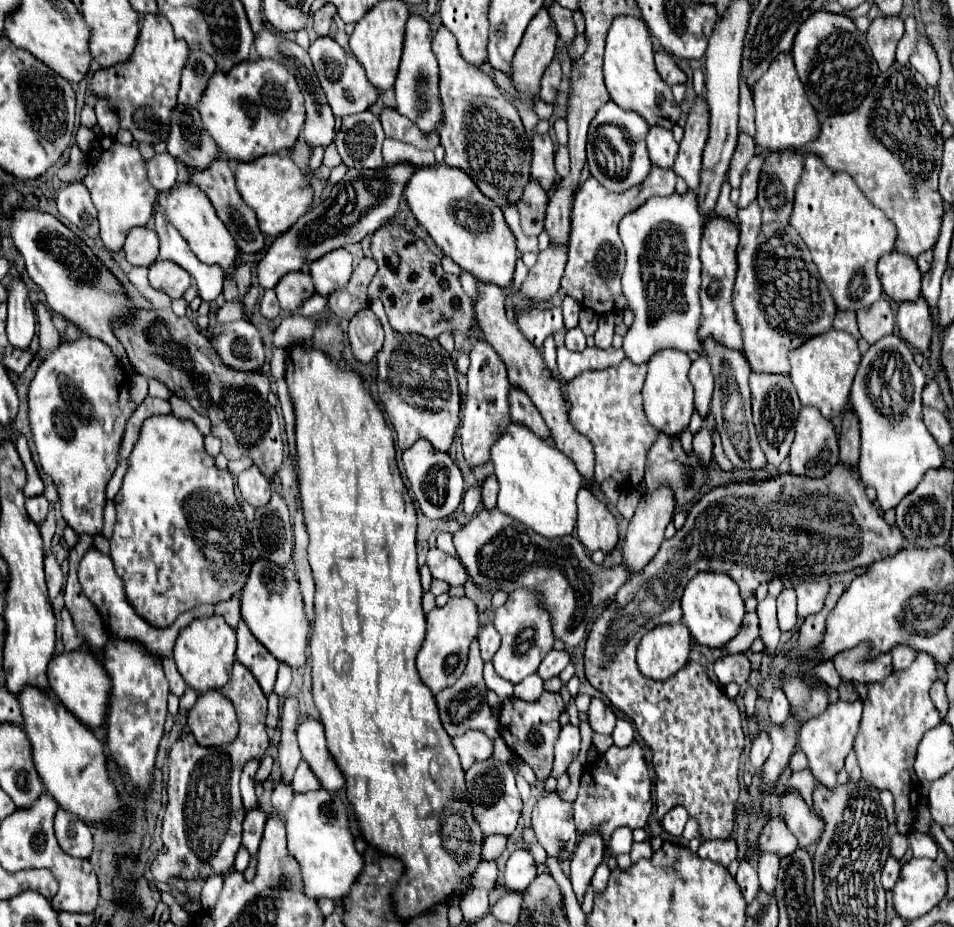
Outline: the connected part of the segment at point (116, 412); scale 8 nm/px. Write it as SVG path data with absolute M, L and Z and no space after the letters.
M89 336L61 342L29 384L29 422L39 464L57 486L63 518L77 534L93 536L103 528L105 486L117 468L119 442L133 412L129 386L111 348Z

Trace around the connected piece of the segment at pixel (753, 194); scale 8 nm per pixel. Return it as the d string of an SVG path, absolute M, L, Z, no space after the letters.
M755 156L749 162L749 168L745 170L743 182L741 182L741 198L739 198L739 208L749 206L757 198L757 188L759 188L759 174L761 174L761 164L765 162L763 156Z

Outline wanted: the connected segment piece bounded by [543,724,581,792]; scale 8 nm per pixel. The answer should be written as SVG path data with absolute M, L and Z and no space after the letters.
M567 724L561 728L559 740L555 744L555 766L551 772L551 778L544 784L544 792L553 792L557 787L557 780L561 774L567 772L567 766L577 758L581 746L581 734L579 728L573 724Z

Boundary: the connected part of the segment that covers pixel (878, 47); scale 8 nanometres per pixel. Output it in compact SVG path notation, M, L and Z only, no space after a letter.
M875 18L867 30L867 42L879 70L885 72L895 62L895 48L903 34L901 18Z

